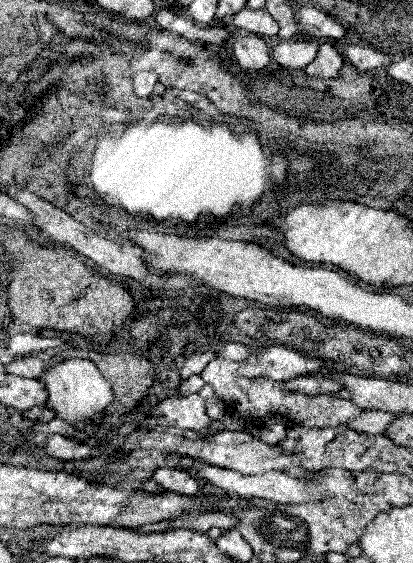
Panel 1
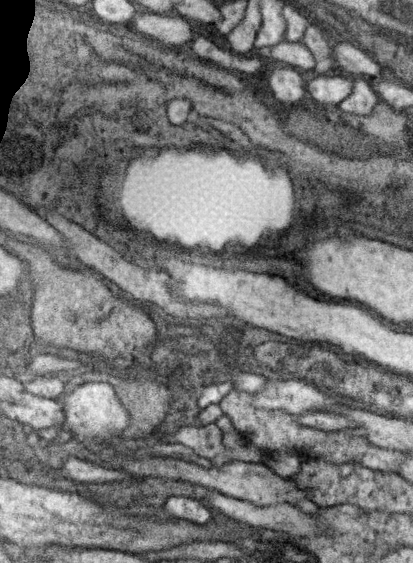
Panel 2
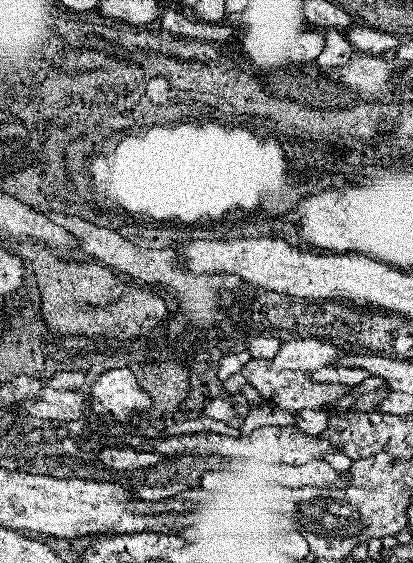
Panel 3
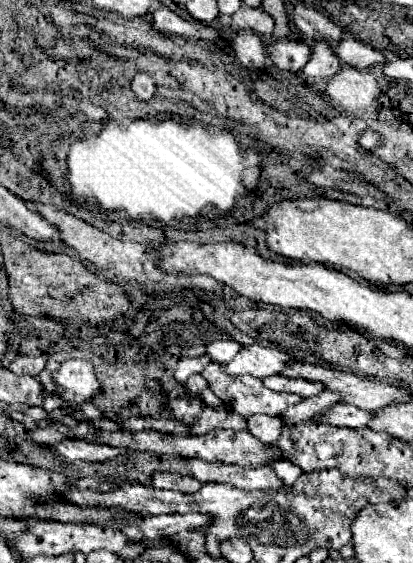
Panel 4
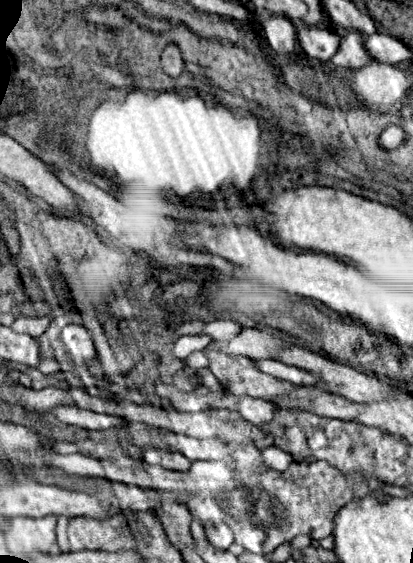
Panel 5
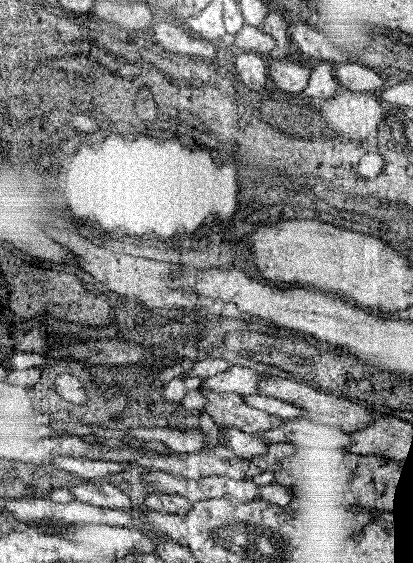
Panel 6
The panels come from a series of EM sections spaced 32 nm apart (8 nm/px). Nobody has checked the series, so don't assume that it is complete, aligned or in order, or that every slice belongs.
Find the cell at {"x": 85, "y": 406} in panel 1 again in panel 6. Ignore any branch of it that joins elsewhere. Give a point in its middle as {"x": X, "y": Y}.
{"x": 69, "y": 387}

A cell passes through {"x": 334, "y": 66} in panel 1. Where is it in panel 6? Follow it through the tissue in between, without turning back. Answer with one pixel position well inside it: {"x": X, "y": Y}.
{"x": 322, "y": 84}

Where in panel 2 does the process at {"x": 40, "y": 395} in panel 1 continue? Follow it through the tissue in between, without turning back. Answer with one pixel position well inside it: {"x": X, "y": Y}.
{"x": 41, "y": 413}

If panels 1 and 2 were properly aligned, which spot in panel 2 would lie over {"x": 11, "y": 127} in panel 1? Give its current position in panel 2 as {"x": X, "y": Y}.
{"x": 43, "y": 147}

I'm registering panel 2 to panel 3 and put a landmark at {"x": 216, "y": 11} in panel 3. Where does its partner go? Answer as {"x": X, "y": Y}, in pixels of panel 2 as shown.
{"x": 246, "y": 43}

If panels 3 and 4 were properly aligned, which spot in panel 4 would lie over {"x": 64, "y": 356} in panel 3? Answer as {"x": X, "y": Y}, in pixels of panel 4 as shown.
{"x": 26, "y": 342}

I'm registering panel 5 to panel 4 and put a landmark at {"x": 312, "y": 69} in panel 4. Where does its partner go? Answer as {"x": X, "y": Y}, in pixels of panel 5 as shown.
{"x": 342, "y": 60}

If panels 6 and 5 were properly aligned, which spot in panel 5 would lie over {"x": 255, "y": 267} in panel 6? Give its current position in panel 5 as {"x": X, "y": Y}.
{"x": 270, "y": 230}

